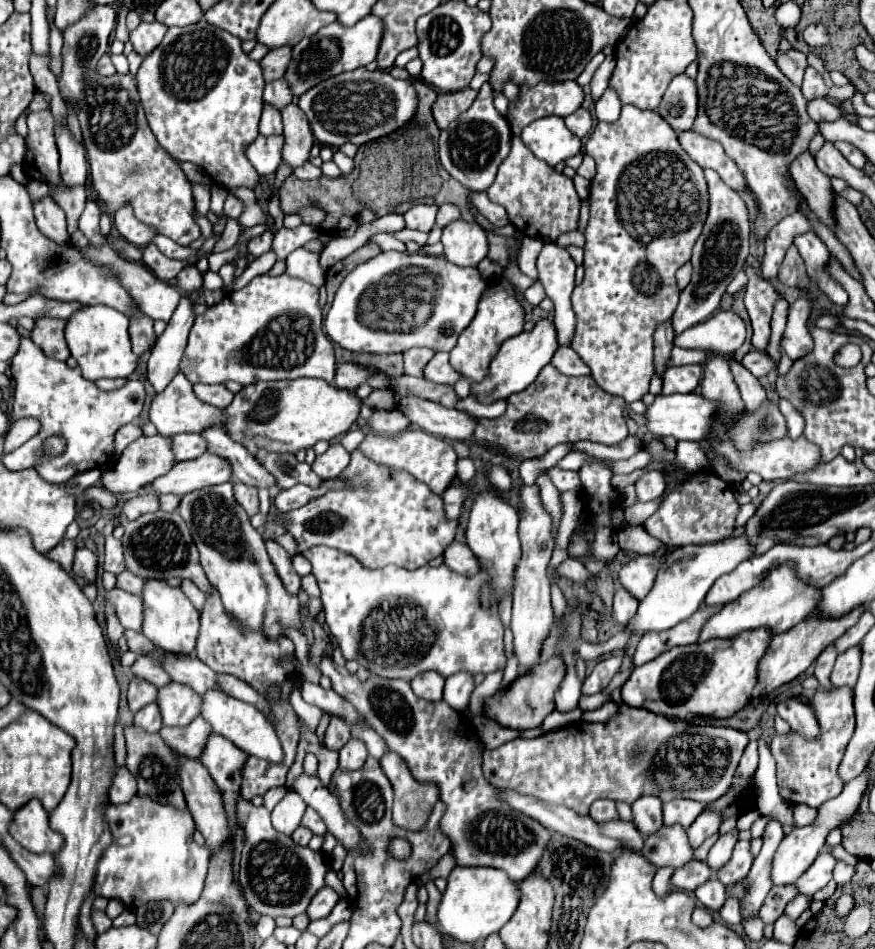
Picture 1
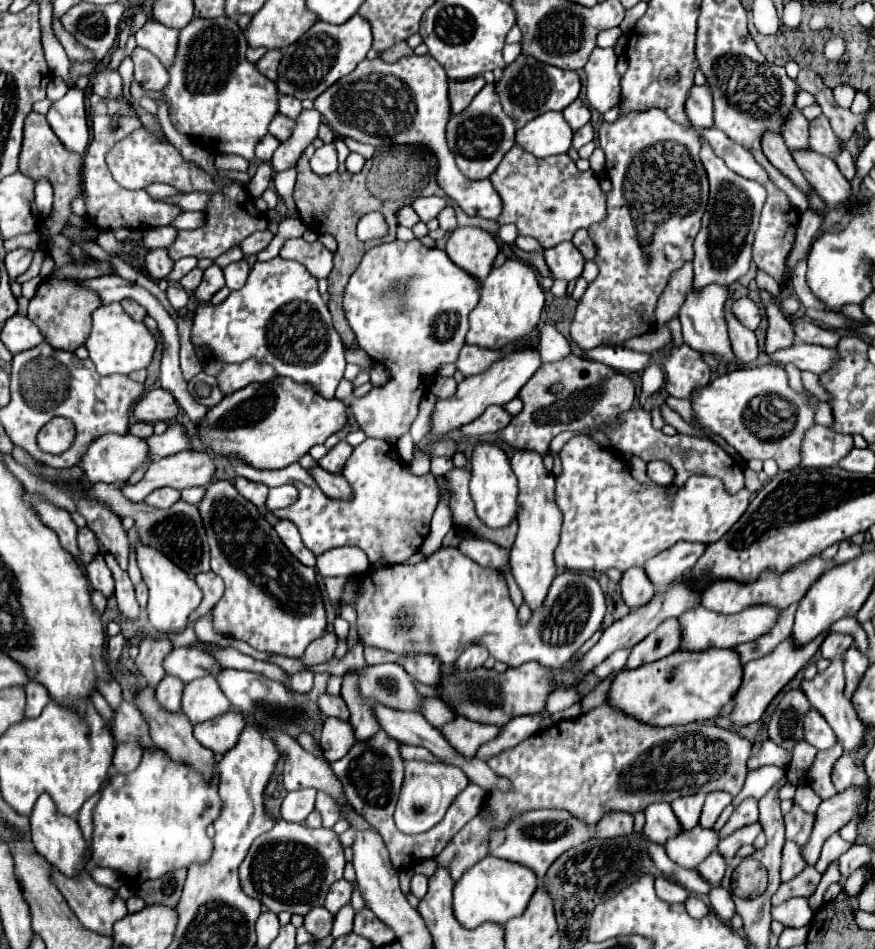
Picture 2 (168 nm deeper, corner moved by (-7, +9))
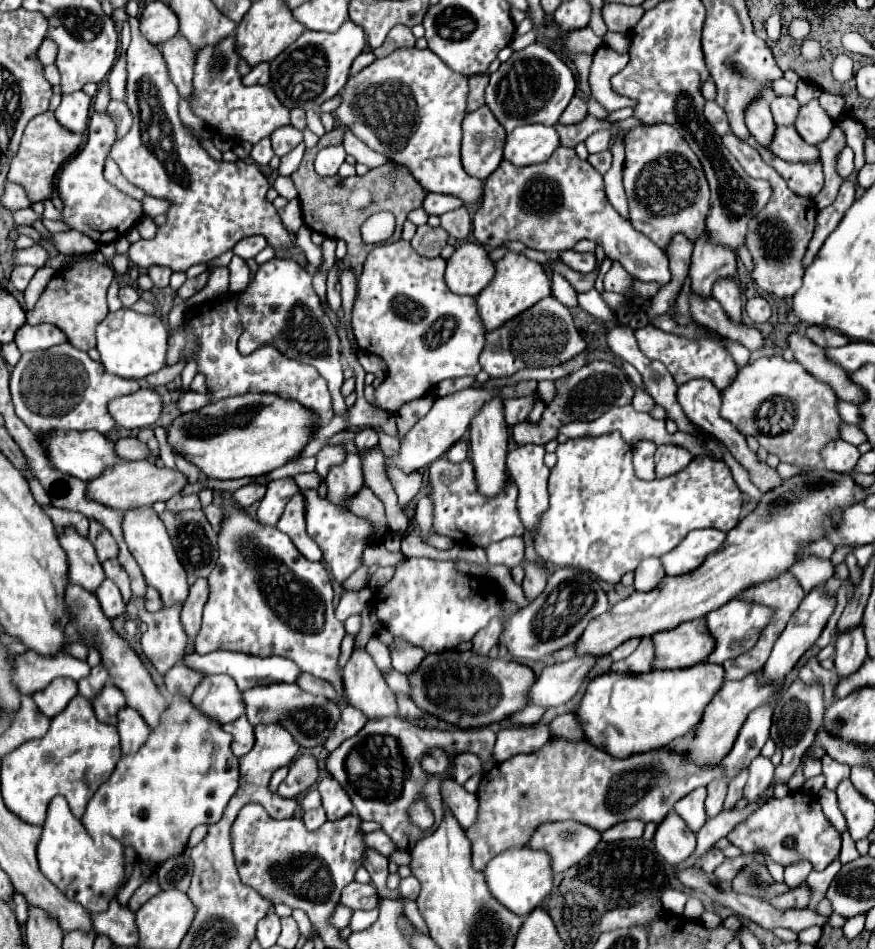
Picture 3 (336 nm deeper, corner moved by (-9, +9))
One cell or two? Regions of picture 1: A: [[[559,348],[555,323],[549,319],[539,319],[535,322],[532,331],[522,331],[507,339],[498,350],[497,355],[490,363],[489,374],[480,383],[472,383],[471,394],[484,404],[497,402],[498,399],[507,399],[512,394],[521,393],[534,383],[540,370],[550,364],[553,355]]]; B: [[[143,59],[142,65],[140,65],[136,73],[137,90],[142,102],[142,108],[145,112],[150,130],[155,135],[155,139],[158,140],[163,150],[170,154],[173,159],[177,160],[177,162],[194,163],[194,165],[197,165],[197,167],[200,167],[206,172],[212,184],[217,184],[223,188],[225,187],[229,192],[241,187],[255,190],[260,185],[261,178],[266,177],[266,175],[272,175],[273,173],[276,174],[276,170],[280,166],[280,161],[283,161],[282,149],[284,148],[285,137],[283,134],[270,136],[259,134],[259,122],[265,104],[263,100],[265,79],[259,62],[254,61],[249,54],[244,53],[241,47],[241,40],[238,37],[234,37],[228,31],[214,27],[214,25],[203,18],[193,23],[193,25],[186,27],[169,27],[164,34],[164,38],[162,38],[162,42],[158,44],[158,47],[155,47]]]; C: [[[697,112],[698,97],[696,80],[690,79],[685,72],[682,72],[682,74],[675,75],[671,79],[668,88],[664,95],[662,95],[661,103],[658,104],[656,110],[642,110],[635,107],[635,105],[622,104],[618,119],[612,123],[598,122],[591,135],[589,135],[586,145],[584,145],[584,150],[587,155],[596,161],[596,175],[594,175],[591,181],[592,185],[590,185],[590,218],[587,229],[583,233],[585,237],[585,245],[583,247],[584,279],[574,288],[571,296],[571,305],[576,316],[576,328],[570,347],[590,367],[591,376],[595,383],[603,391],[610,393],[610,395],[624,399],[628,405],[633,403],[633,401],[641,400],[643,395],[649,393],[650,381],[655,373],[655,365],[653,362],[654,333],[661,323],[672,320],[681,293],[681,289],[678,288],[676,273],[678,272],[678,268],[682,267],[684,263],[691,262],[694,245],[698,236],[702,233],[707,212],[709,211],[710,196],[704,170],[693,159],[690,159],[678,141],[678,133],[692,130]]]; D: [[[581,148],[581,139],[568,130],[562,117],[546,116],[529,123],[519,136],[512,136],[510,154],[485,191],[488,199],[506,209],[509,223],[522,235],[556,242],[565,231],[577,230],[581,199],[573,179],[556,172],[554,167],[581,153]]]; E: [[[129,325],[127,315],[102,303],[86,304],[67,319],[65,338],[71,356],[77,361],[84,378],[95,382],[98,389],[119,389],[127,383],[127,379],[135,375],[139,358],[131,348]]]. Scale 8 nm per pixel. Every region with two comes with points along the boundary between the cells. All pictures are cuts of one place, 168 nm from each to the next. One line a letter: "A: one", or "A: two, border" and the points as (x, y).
A: one
B: two, border (258, 133), (244, 146), (244, 154), (251, 166), (261, 177)
C: two, border (654, 110), (666, 121), (677, 133)
D: two, border (519, 136), (537, 158), (540, 158), (553, 168)
E: two, border (126, 380), (122, 377), (102, 377), (94, 381)

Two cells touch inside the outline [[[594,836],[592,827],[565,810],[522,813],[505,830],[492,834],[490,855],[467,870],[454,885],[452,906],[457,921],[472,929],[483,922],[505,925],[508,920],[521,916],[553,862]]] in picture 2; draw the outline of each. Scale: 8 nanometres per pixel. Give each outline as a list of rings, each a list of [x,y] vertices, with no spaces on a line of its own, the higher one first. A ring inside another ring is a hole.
[[[539,809],[524,812],[513,822],[506,826],[505,830],[492,834],[490,839],[490,855],[512,860],[527,866],[537,875],[541,881],[547,870],[557,858],[574,847],[581,845],[594,838],[592,827],[585,825],[580,818],[574,817],[565,810]]]
[[[488,855],[467,870],[454,885],[453,912],[457,921],[467,929],[480,926],[483,922],[505,925],[508,920],[525,912],[539,885],[537,875],[527,866]]]

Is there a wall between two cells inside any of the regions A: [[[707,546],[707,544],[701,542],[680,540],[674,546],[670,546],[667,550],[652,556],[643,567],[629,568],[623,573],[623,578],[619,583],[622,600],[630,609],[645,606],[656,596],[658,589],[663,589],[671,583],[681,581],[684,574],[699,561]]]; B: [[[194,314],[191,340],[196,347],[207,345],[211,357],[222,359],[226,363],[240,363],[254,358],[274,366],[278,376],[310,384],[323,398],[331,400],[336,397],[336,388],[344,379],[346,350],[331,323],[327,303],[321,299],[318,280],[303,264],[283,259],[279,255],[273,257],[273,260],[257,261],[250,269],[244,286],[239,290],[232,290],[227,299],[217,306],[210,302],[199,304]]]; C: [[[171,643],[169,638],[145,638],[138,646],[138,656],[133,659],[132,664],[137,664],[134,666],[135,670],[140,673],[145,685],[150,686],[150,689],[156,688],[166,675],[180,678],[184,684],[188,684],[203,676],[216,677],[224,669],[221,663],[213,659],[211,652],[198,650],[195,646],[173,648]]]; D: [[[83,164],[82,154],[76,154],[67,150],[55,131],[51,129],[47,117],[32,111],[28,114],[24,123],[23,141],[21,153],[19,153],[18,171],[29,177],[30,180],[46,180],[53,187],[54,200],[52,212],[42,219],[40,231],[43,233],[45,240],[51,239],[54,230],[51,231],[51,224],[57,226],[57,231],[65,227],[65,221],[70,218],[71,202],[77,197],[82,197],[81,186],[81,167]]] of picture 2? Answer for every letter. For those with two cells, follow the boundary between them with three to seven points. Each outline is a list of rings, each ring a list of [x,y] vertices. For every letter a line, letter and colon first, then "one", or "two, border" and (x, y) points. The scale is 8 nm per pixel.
A: two, border (641, 567), (644, 569), (648, 579), (658, 588)
B: one
C: two, border (173, 649), (161, 662), (166, 674)
D: one

